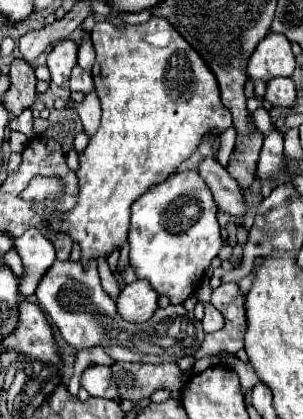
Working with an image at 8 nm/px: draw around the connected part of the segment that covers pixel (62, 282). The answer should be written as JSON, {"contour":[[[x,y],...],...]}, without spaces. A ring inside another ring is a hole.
{"contour":[[[55,261],[39,281],[35,295],[41,309],[71,347],[81,351],[101,345],[105,353],[117,361],[175,363],[181,357],[191,357],[205,337],[201,321],[197,321],[183,305],[157,309],[155,315],[143,325],[123,321],[117,313],[115,301],[101,289],[95,261],[89,265],[89,271],[85,271],[79,261]]]}

